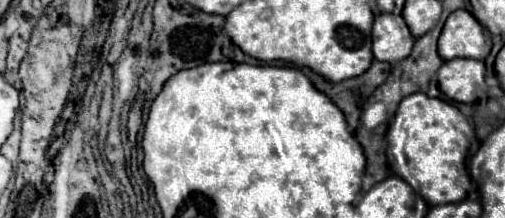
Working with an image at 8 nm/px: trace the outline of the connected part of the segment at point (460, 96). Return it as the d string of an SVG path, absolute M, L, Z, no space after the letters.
M470 58L444 61L438 71L440 91L457 103L473 103L485 96L485 64Z

